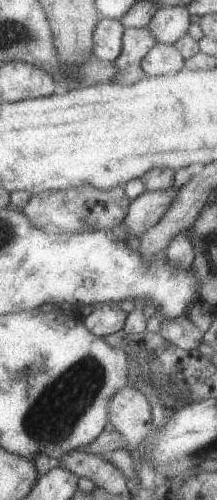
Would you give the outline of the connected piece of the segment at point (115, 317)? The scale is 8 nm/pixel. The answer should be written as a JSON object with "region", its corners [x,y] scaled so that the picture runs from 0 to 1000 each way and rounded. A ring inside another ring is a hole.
{"region":[[[544,608],[452,610],[410,632],[387,634],[387,650],[433,672],[479,676],[571,656],[590,624],[571,624]]]}

